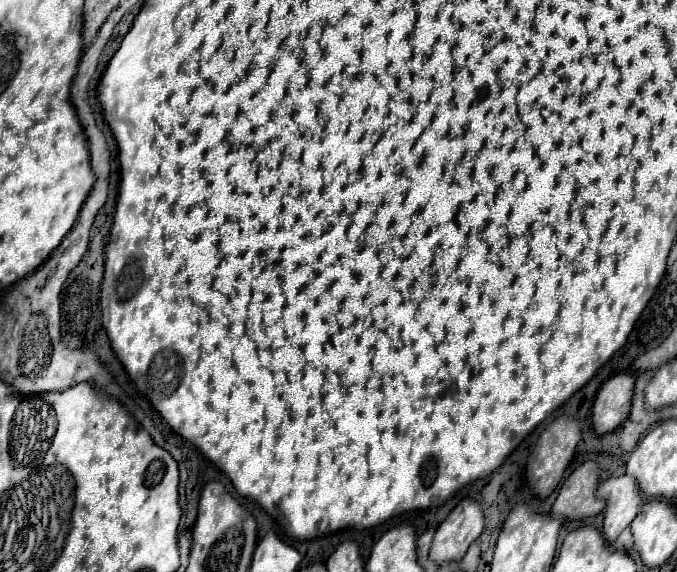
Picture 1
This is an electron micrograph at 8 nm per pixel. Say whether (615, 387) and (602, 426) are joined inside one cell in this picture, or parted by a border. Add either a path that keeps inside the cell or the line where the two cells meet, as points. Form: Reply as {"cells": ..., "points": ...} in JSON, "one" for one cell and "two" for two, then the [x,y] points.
{"cells":"one","points":[[607,407]]}

